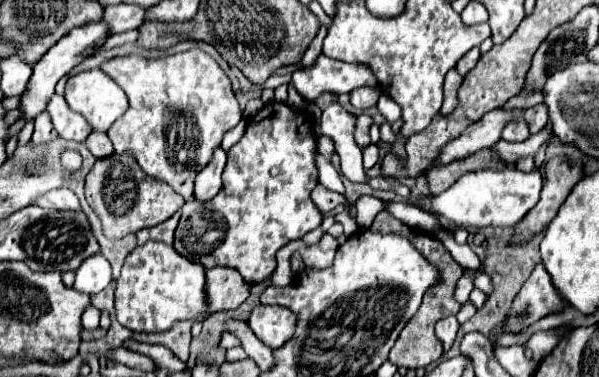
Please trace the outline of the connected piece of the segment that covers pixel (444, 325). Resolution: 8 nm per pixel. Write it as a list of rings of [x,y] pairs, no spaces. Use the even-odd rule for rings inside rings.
[[[449,316],[445,320],[439,320],[435,324],[435,336],[437,340],[443,344],[443,354],[451,348],[451,344],[455,342],[455,334],[457,334],[457,318]]]

